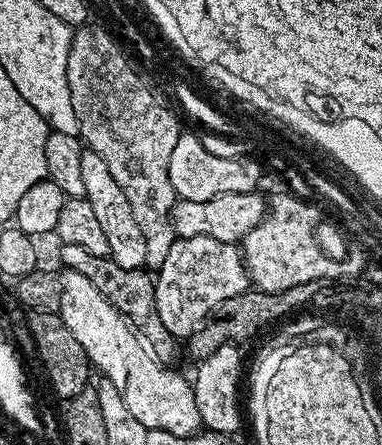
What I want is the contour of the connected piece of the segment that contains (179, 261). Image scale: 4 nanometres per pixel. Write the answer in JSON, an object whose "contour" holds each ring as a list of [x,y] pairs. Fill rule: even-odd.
{"contour":[[[207,235],[177,237],[171,251],[167,254],[167,259],[163,259],[160,269],[155,273],[155,307],[159,315],[159,323],[167,327],[167,331],[173,338],[188,339],[209,318],[213,309],[219,307],[219,303],[246,292],[250,285],[245,259],[234,242],[211,239]]]}

